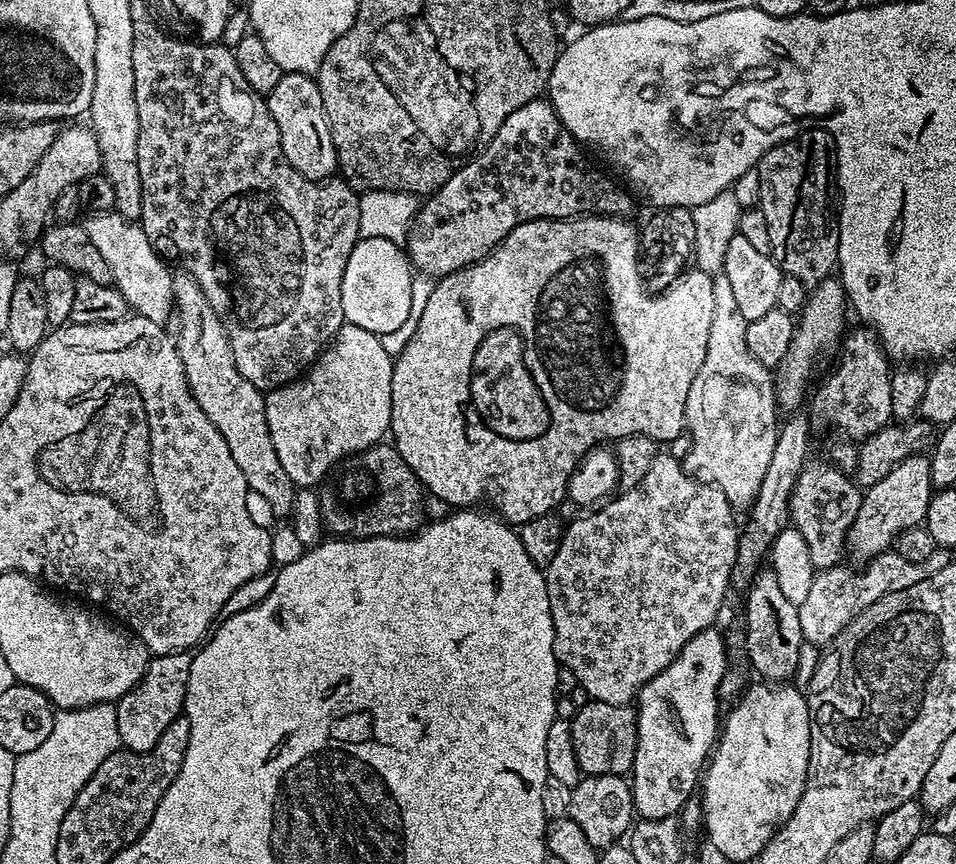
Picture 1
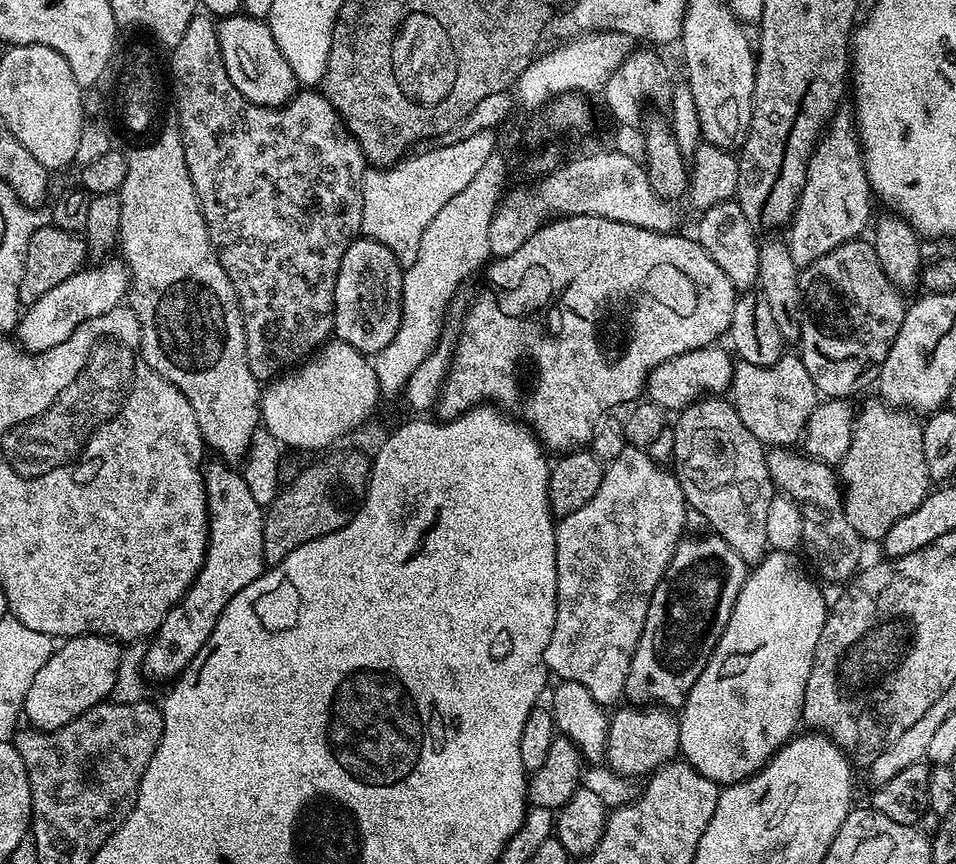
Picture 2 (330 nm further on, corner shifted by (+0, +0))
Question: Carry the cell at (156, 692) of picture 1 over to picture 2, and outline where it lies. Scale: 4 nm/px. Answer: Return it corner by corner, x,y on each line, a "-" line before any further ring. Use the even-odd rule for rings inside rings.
228,462
215,463
203,469
208,495
208,549
204,561
184,597
162,618
162,626
144,650
144,670
153,681
175,681
194,654
206,646
210,634
214,634
214,626
218,626
218,618
222,618
222,610
226,610
230,598
266,571
262,554
265,509
254,502
243,471
235,472

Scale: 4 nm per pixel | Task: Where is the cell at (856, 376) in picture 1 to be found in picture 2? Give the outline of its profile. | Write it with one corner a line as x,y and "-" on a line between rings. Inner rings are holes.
864,238
846,241
824,257
799,269
801,306
801,334
798,355
810,372
814,386
824,398
852,398
855,392
877,383
880,367
890,354
890,346
902,326
906,307
901,289
896,288
886,276
873,245

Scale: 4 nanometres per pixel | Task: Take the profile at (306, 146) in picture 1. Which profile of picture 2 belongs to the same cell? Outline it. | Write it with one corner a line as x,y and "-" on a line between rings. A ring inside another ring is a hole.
243,14
223,17
217,21
216,33
226,72
234,86
238,87
238,92
248,101
267,108
278,108
296,95
300,85
264,20

